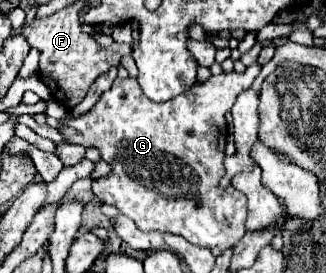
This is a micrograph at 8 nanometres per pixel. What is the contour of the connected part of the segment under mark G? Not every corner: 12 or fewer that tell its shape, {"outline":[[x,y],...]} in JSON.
{"outline":[[258,77],[150,101],[116,79],[60,119],[110,165],[92,193],[220,255],[244,237],[224,115]]}

